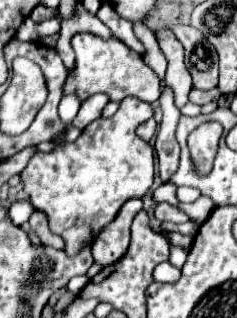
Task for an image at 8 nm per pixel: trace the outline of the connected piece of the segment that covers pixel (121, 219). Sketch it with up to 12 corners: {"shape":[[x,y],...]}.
{"shape":[[142,199],[123,204],[93,242],[101,266],[117,262],[129,248],[131,220]]}

